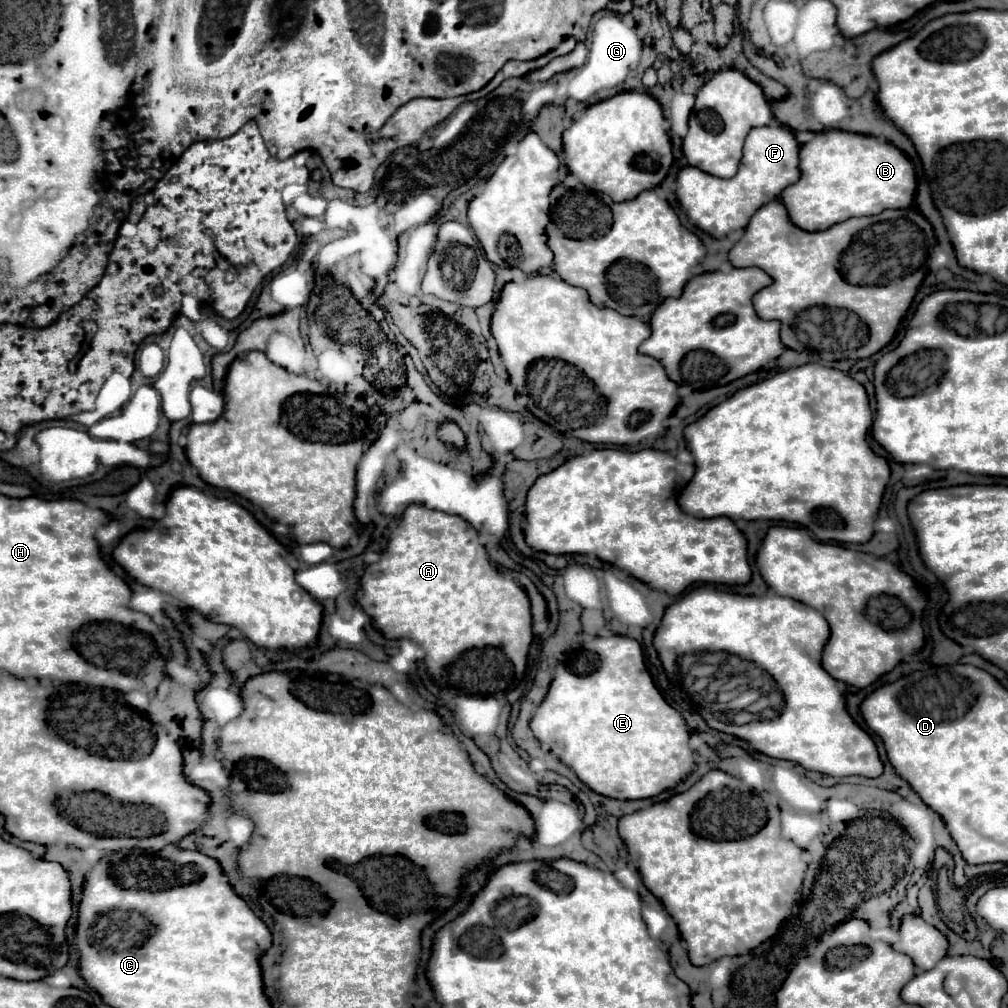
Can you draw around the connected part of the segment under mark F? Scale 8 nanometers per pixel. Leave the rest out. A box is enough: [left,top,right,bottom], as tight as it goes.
[677,125,801,237]

